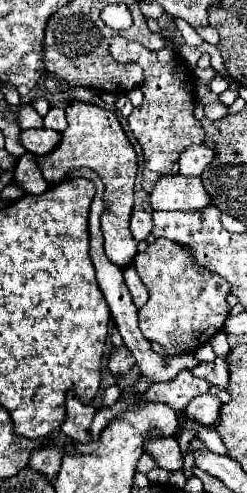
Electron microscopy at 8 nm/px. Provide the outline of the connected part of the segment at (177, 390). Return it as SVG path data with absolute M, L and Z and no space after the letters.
M181 370L181 374L177 374L175 380L151 386L145 392L145 398L153 402L165 402L177 414L181 414L195 396L209 392L209 388L211 388L209 382L193 376L191 370Z

